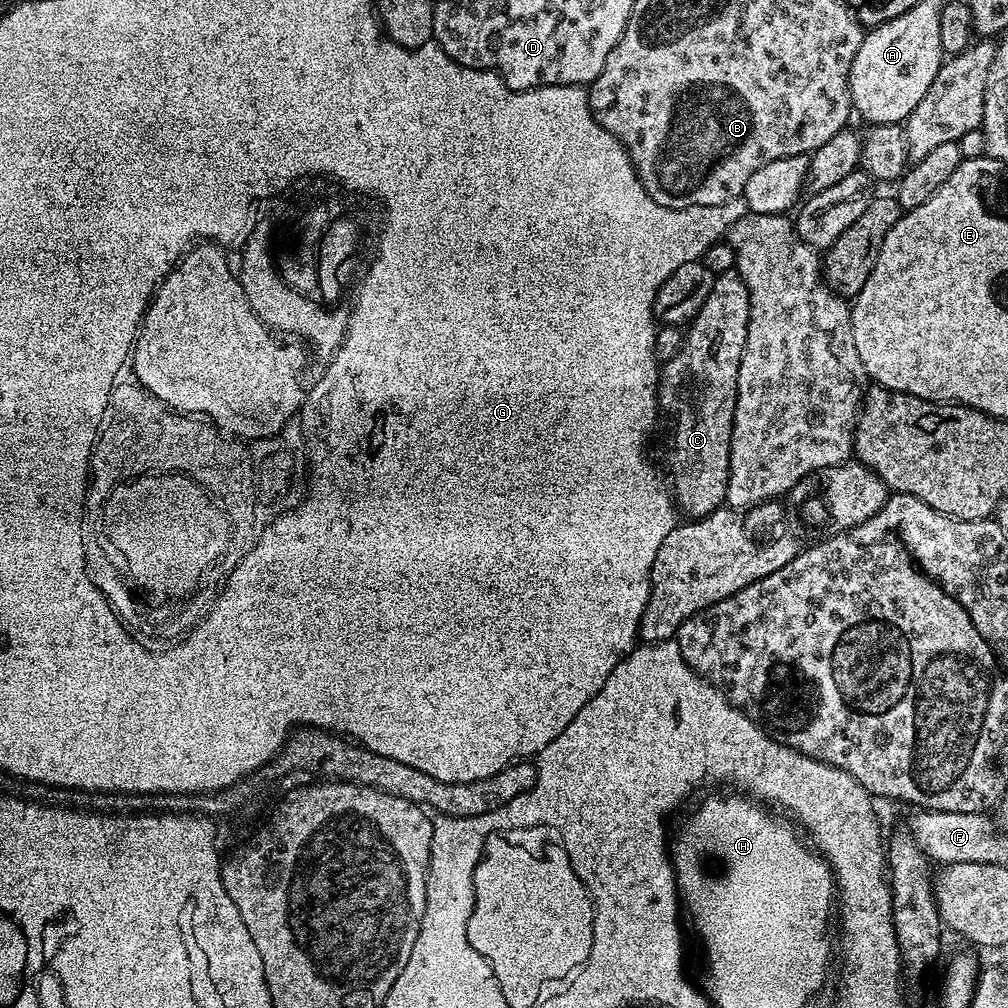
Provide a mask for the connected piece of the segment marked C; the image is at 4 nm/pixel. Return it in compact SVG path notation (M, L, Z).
M721 272L710 286L710 298L702 302L698 314L687 325L688 337L684 345L663 365L660 374L661 397L672 399L672 437L668 440L668 472L670 488L674 493L677 509L689 512L689 517L709 516L715 508L725 503L728 485L728 451L732 437L732 419L736 405L738 366L742 362L742 350L746 346L746 330L750 318L750 298L746 282L739 272Z

